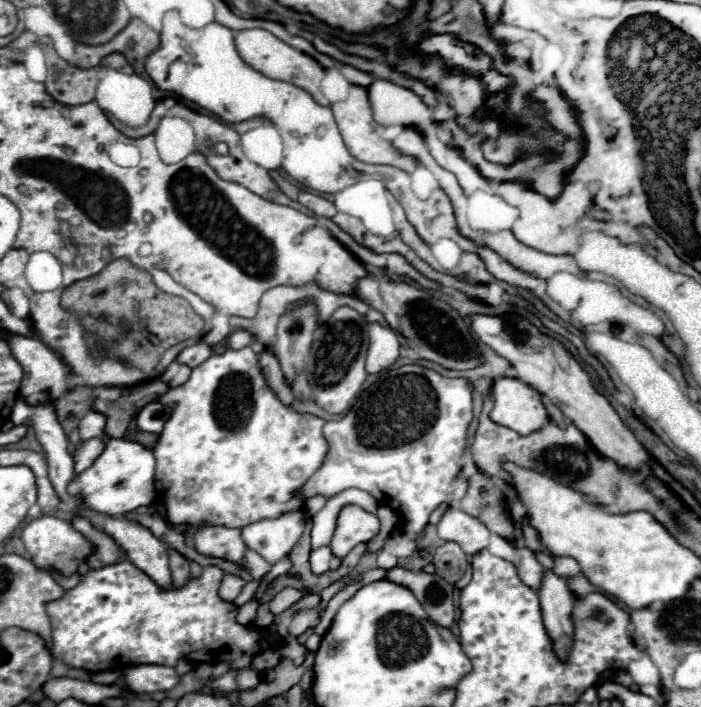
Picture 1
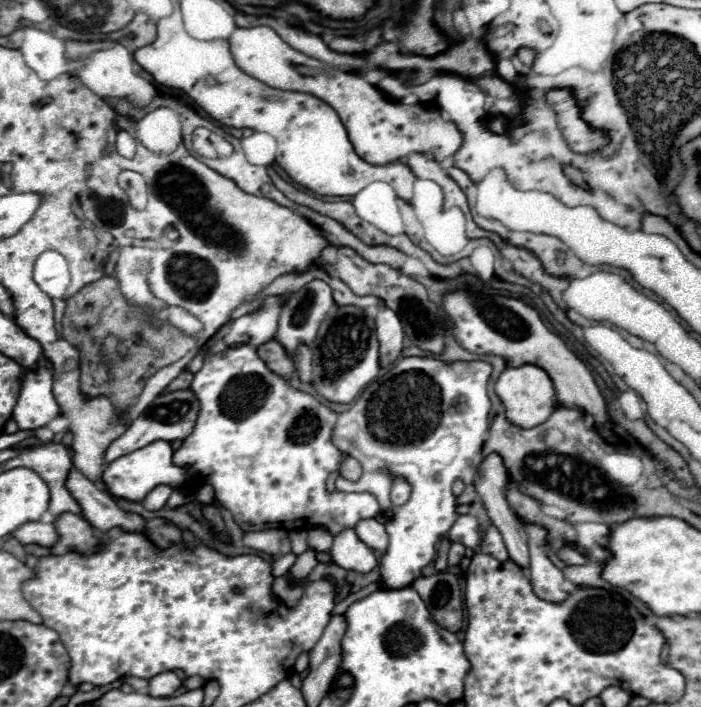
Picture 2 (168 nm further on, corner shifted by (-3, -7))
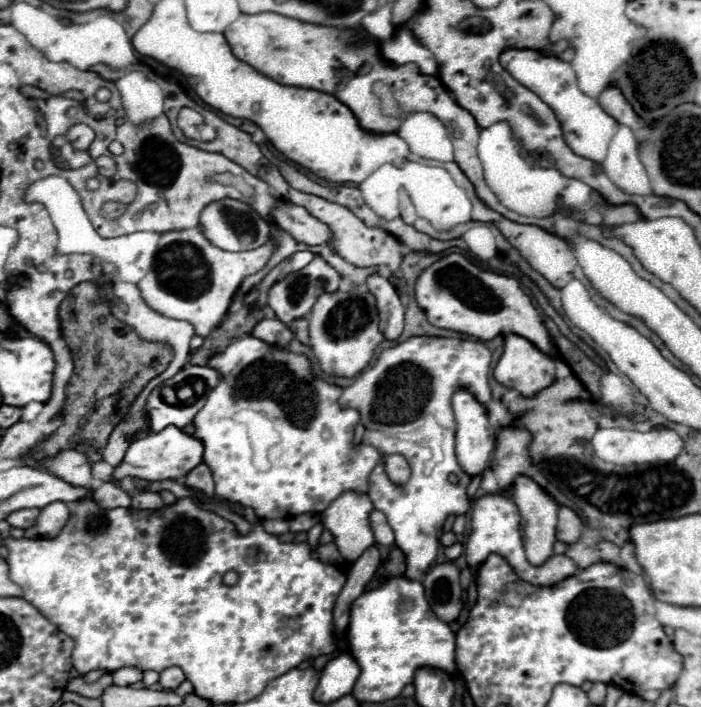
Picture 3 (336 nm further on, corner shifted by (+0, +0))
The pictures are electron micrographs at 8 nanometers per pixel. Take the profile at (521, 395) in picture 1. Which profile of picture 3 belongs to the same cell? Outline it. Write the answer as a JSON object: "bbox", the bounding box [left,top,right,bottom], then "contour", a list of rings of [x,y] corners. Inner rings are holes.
{"bbox":[494,335,556,397],"contour":[[[506,335],[504,353],[502,353],[498,365],[494,367],[494,379],[504,387],[516,389],[522,397],[534,397],[536,393],[540,393],[542,389],[550,387],[556,381],[554,365],[556,365],[554,359],[550,359],[540,349],[536,349],[528,339],[520,337],[520,335]]]}

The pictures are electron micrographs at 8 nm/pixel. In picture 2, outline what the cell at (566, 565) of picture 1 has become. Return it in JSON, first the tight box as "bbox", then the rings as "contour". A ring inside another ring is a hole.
{"bbox":[557,546,587,566],"contour":[[[563,546],[563,548],[559,548],[557,550],[557,556],[565,562],[565,564],[569,564],[569,566],[573,566],[573,564],[585,564],[587,562],[587,558],[575,548],[575,546]]]}

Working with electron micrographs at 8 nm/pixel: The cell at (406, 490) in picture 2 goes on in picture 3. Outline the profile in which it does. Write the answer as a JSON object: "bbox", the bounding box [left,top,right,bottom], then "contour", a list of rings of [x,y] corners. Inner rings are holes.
{"bbox":[194,335,410,519],"contour":[[[246,335],[232,341],[226,351],[212,355],[208,367],[218,371],[220,381],[210,389],[206,405],[194,417],[194,437],[204,443],[204,461],[214,475],[218,499],[252,507],[258,519],[278,519],[302,513],[324,513],[344,491],[368,493],[368,475],[378,463],[384,463],[386,475],[394,485],[406,485],[410,467],[402,455],[380,455],[372,445],[352,445],[360,415],[354,409],[340,409],[338,397],[342,389],[316,379],[304,355],[276,349]]]}

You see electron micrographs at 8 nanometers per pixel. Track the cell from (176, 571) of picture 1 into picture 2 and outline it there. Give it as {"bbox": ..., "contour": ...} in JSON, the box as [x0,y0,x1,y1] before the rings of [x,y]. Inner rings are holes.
{"bbox":[145,518,181,548],"contour":[[[149,518],[145,520],[145,532],[149,534],[149,538],[159,546],[159,548],[169,548],[171,544],[181,542],[181,530],[171,524],[165,518]]]}

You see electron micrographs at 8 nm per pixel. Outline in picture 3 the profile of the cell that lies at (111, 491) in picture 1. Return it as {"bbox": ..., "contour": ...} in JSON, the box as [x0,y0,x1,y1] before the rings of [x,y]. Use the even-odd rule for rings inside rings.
{"bbox":[114,427,204,481],"contour":[[[166,427],[158,433],[148,433],[144,437],[134,439],[122,463],[114,469],[114,479],[122,481],[124,477],[136,477],[144,481],[164,481],[164,479],[178,481],[202,463],[202,451],[204,447],[198,439],[194,439],[192,435],[186,435],[176,427]]]}

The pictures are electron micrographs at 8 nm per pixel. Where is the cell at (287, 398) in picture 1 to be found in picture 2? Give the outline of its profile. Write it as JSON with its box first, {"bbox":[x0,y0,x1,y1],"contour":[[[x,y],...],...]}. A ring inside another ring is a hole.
{"bbox":[257,340,295,378],"contour":[[[269,340],[267,344],[261,344],[257,348],[257,354],[265,360],[265,364],[273,372],[277,372],[277,374],[281,374],[285,378],[291,378],[291,374],[295,372],[293,358],[287,354],[287,350],[277,340]]]}

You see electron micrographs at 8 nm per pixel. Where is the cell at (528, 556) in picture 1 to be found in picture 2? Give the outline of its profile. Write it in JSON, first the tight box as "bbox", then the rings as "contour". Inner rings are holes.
{"bbox":[475,452,529,568],"contour":[[[491,452],[487,454],[477,466],[475,466],[475,490],[479,494],[479,500],[483,502],[493,526],[501,532],[503,540],[505,540],[505,546],[509,550],[509,556],[515,564],[519,564],[521,568],[527,568],[529,566],[529,548],[527,548],[527,536],[523,532],[523,524],[521,520],[515,516],[515,512],[511,512],[509,504],[507,504],[507,470],[503,468],[503,458],[497,454],[497,452]]]}

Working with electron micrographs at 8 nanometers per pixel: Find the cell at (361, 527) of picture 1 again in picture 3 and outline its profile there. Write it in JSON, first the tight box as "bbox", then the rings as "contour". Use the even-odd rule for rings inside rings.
{"bbox":[370,511,394,545],"contour":[[[372,511],[370,513],[370,525],[372,525],[372,531],[374,531],[374,539],[378,545],[392,545],[394,543],[394,533],[384,517],[384,513],[380,511]]]}

